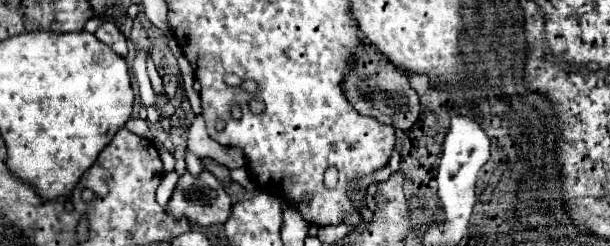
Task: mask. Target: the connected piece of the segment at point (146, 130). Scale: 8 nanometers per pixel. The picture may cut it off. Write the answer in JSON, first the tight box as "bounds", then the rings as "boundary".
{"bounds":[126,119,154,139],"boundary":[[[130,119],[130,121],[126,123],[126,129],[130,129],[132,133],[136,133],[136,135],[140,135],[140,137],[154,139],[154,135],[150,133],[150,127],[148,127],[148,123],[146,123],[146,121],[142,121],[142,119]]]}

